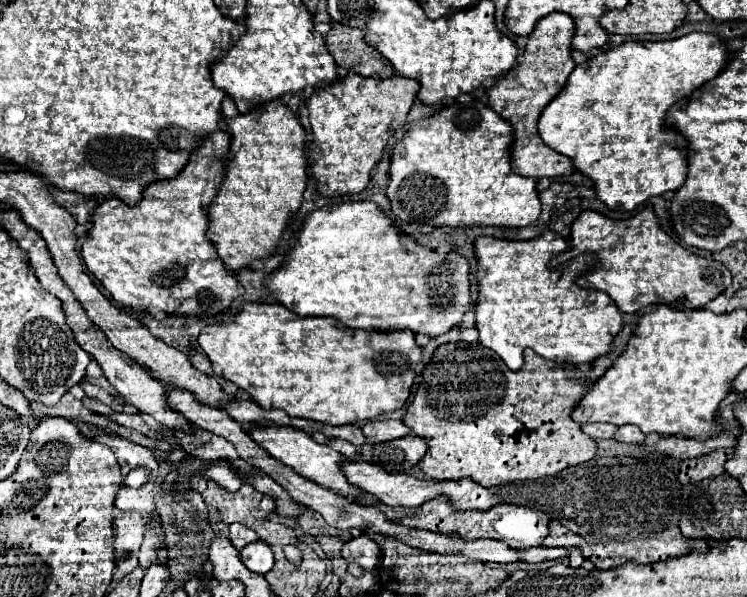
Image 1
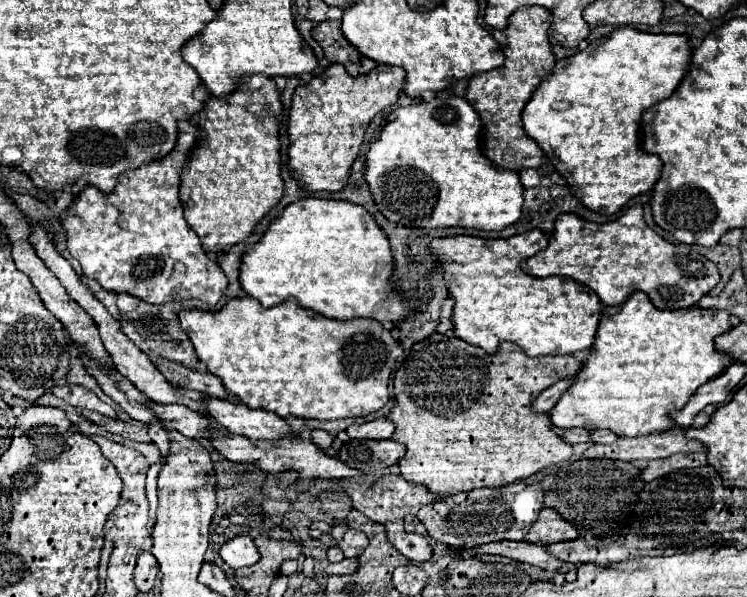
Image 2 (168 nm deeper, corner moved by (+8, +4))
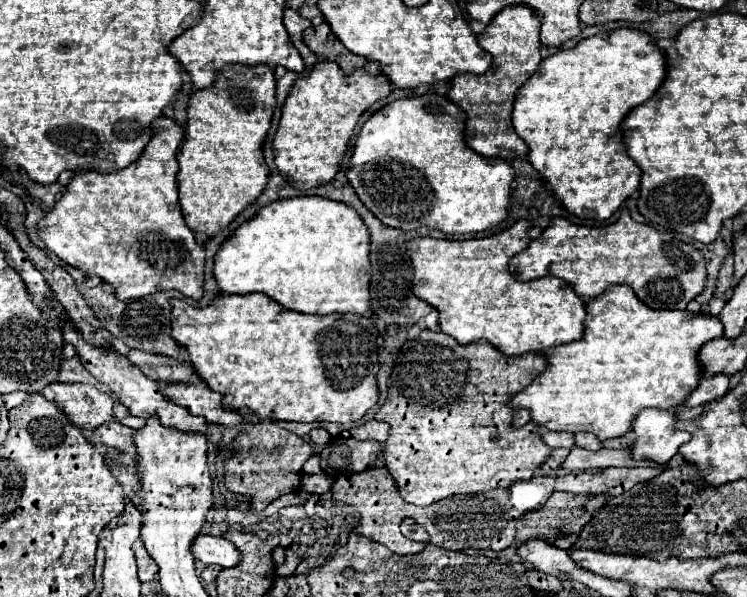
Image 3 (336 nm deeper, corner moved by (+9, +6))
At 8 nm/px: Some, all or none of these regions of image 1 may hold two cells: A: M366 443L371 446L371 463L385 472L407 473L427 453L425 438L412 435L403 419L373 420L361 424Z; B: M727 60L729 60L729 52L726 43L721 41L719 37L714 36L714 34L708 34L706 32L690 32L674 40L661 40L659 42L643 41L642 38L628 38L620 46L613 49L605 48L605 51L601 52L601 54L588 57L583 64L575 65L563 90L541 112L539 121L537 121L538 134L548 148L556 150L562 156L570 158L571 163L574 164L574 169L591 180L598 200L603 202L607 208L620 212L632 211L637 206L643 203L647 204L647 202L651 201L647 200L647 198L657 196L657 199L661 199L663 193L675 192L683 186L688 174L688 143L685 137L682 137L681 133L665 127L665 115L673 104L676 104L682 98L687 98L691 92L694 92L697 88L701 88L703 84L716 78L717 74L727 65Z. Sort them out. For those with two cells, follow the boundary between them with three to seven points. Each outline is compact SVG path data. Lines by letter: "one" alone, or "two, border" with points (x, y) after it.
A: two, border (411, 435), (403, 435), (372, 445)
B: one

